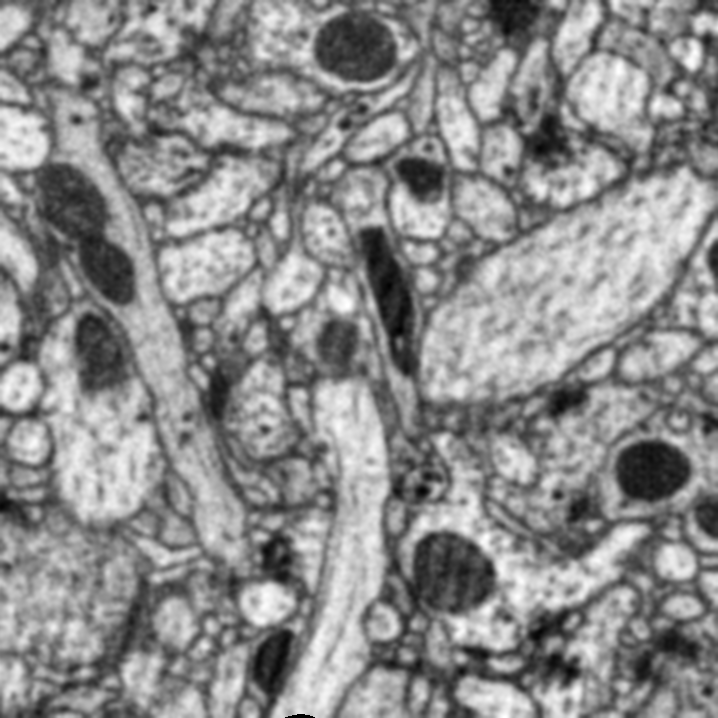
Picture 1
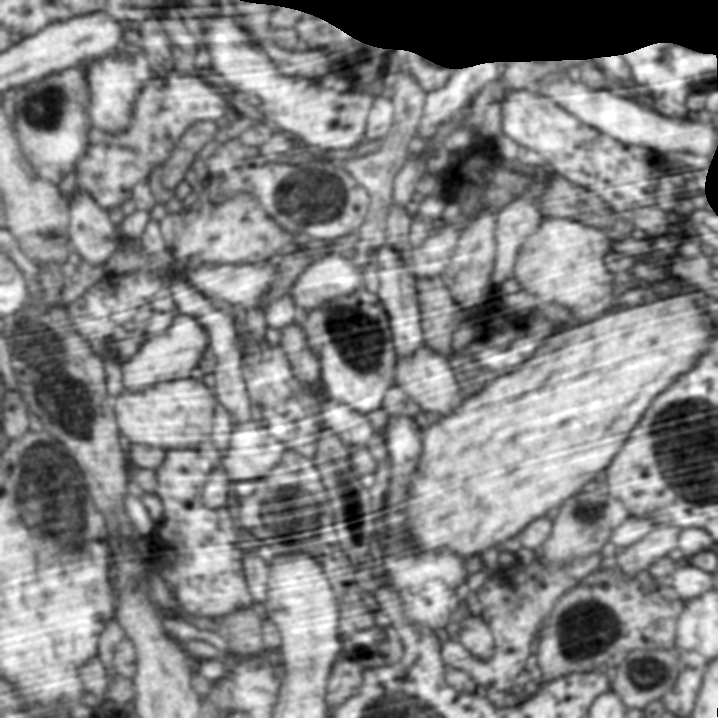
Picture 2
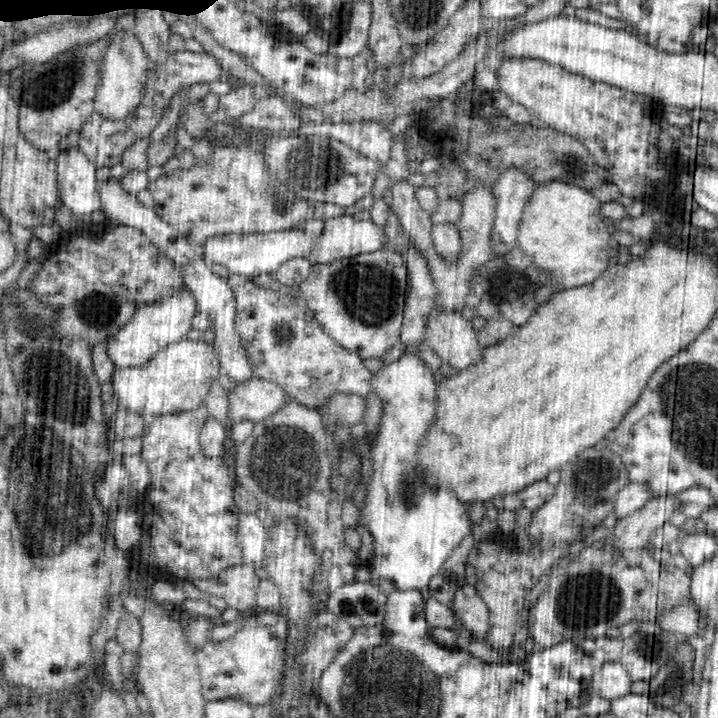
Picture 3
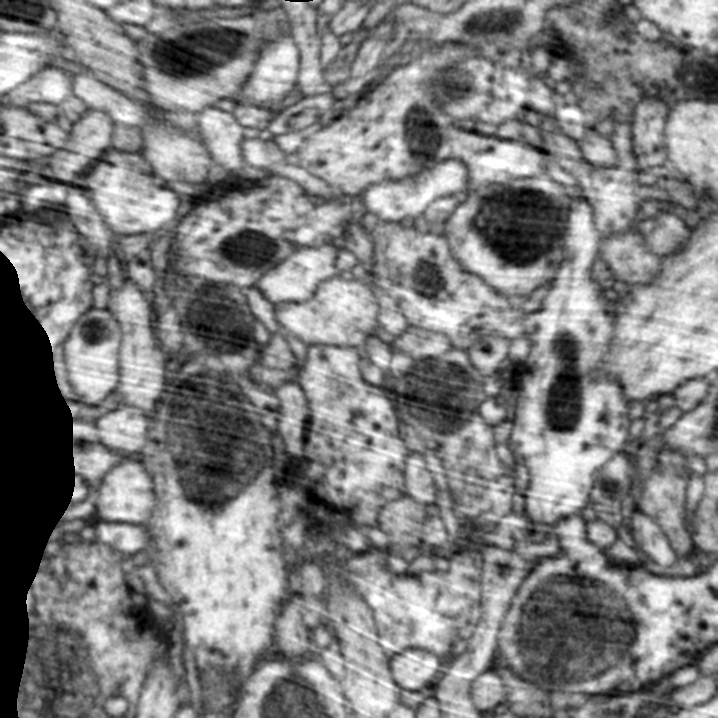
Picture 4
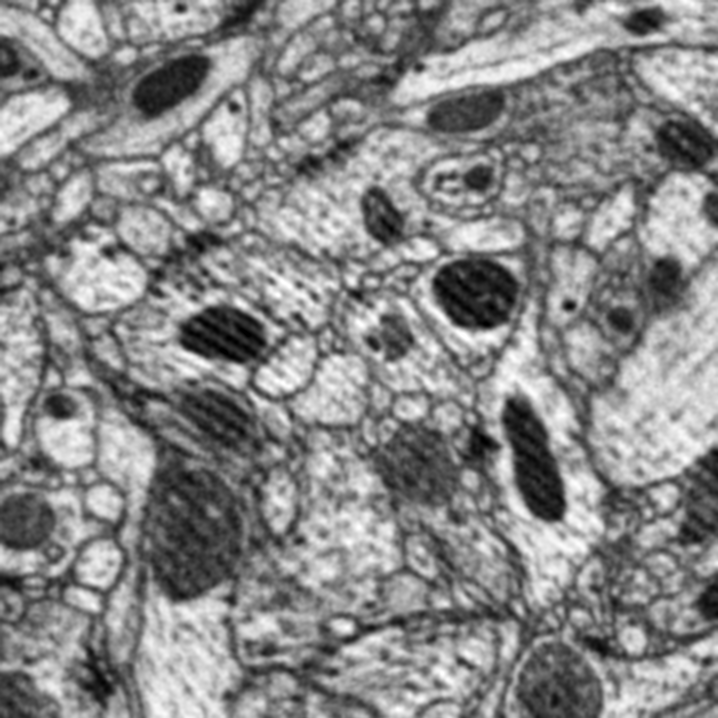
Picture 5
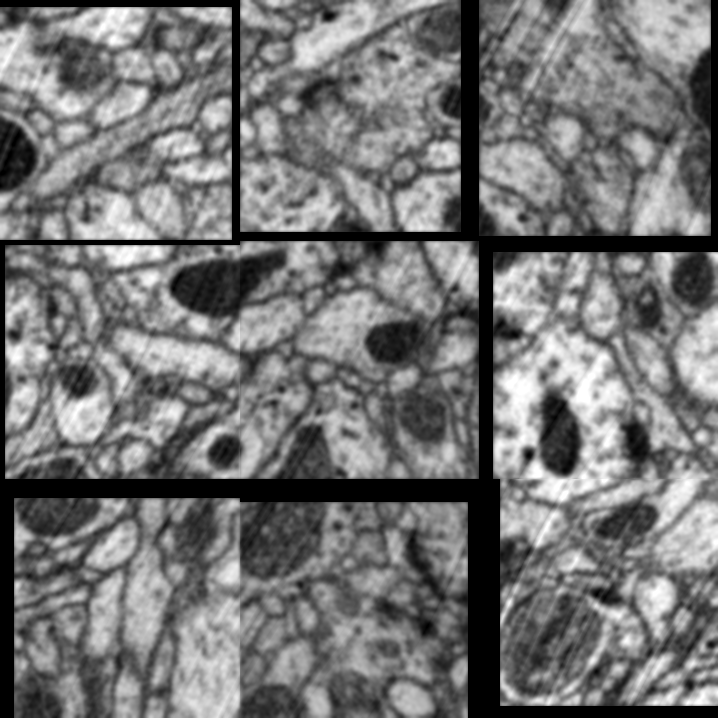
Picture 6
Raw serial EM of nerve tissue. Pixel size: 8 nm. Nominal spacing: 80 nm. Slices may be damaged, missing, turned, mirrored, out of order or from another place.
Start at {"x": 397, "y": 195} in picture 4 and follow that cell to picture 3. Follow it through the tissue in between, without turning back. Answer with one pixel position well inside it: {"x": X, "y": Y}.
{"x": 246, "y": 255}

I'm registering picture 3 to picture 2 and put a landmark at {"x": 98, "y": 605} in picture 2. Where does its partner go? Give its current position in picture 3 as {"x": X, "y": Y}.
{"x": 97, "y": 571}

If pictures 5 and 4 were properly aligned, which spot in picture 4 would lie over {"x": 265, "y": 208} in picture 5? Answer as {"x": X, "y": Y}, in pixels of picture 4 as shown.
{"x": 308, "y": 150}

